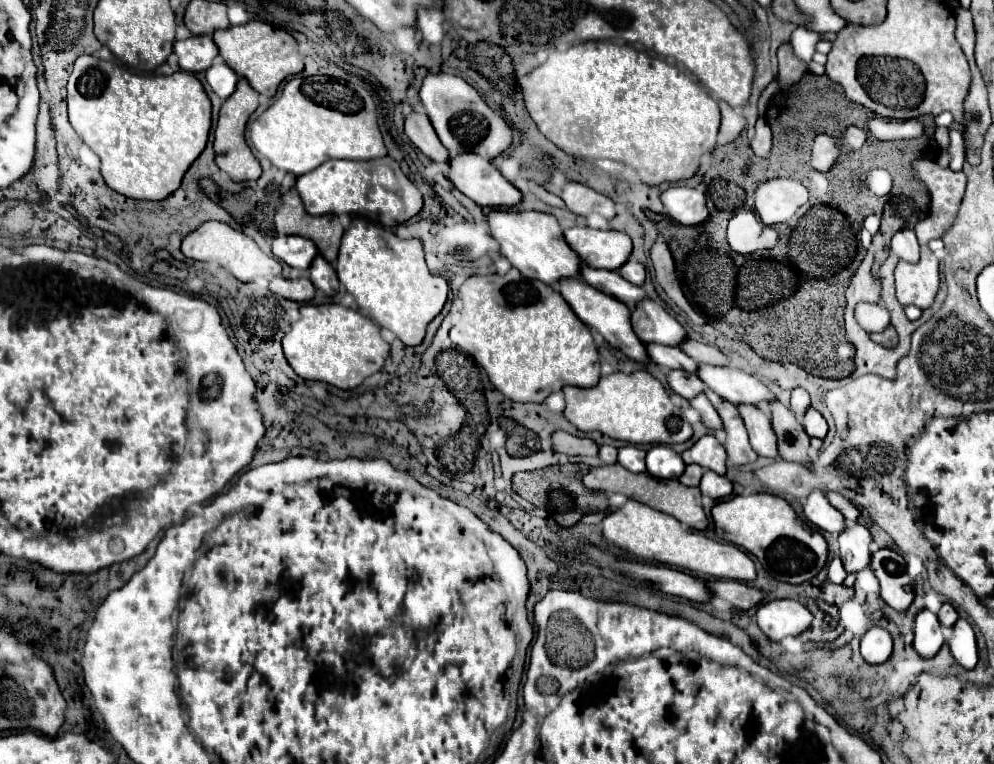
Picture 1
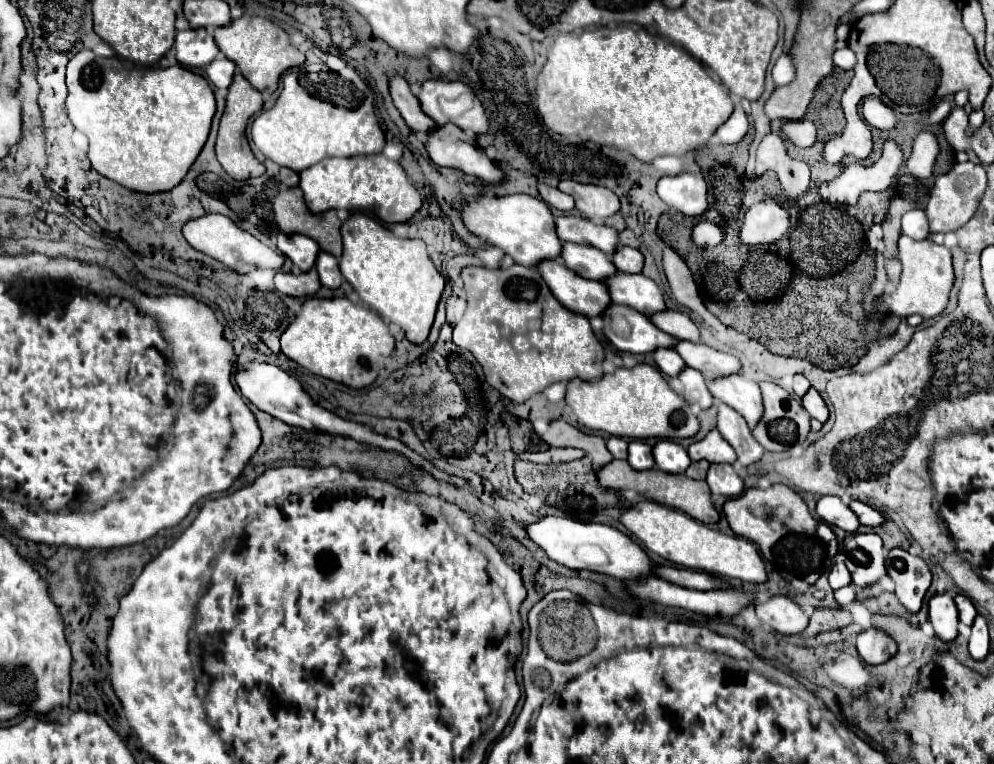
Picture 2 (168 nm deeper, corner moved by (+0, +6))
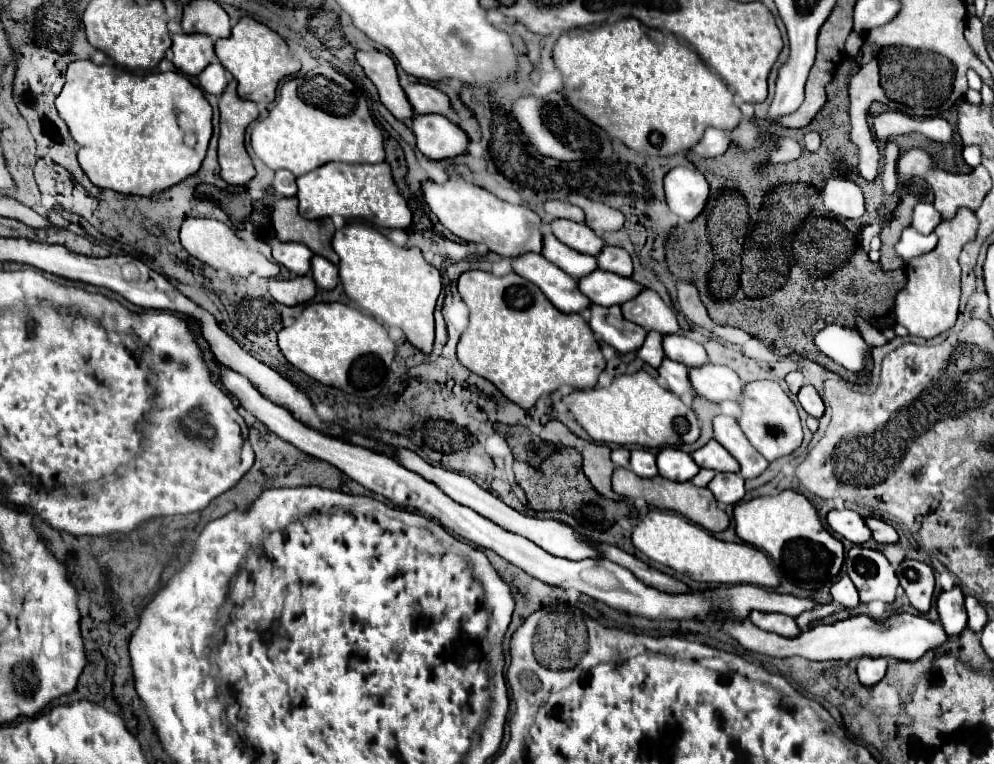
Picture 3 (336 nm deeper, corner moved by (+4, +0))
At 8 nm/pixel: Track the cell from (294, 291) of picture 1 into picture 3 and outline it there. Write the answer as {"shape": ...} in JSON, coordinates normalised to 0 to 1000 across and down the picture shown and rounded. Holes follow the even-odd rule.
{"shape":[[[311,359],[293,366],[275,366],[275,364],[271,366],[273,387],[287,401],[299,401],[313,393],[317,387],[317,380],[319,374]]]}

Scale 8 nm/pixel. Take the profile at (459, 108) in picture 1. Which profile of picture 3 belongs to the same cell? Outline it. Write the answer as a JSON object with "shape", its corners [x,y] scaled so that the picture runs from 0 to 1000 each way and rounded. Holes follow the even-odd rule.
{"shape":[[[411,110],[407,115],[407,123],[418,144],[418,149],[444,149],[444,152],[452,152],[454,134],[450,128],[450,123],[446,123],[444,118],[440,118],[434,110]]]}

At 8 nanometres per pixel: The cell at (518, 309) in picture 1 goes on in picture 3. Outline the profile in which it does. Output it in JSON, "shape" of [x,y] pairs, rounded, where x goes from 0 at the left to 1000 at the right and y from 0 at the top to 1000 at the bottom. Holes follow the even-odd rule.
{"shape":[[[474,353],[462,361],[460,380],[474,408],[472,427],[460,450],[460,469],[468,482],[498,503],[510,524],[526,537],[532,537],[544,518],[558,513],[566,503],[576,508],[597,508],[601,503],[601,492],[609,482],[609,469],[593,424],[582,411],[562,408],[536,369],[518,356],[510,361],[496,361],[492,356]]]}

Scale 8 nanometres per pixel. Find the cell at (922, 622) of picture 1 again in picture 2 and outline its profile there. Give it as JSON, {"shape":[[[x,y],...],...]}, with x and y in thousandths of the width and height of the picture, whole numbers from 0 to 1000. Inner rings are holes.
{"shape":[[[941,777],[935,785],[935,812],[947,838],[957,840],[963,835],[965,801],[961,798],[961,785],[957,777]]]}

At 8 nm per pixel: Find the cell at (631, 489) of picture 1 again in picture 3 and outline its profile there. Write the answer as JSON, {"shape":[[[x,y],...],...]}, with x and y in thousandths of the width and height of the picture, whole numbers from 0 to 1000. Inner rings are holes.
{"shape":[[[619,613],[617,623],[615,623],[615,636],[617,644],[629,652],[647,652],[651,660],[665,665],[665,668],[677,668],[689,678],[693,678],[695,683],[703,686],[705,691],[713,694],[713,696],[727,696],[733,688],[733,675],[721,665],[719,652],[715,647],[713,639],[701,639],[695,631],[677,631],[677,628],[667,628],[665,623],[659,626],[643,626],[639,623],[633,613]]]}

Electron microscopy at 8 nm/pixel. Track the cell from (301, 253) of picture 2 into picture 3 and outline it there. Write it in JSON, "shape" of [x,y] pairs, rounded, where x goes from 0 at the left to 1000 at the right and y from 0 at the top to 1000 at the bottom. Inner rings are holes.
{"shape":[[[279,317],[275,322],[275,338],[291,351],[299,361],[307,361],[313,353],[313,335],[315,330],[307,319],[297,317]]]}

